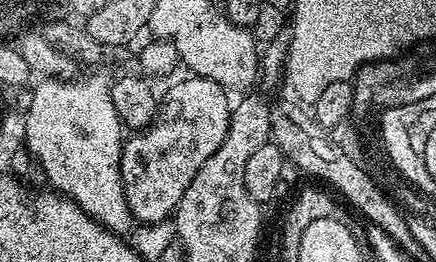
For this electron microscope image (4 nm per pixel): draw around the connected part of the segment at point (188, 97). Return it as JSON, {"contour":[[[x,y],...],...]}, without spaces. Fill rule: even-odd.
{"contour":[[[186,76],[175,82],[158,99],[155,118],[146,129],[132,133],[124,141],[121,152],[121,184],[125,188],[125,200],[129,204],[132,219],[139,224],[166,223],[174,215],[175,206],[185,196],[189,180],[201,172],[201,164],[221,148],[225,132],[229,132],[229,120],[233,102],[221,84],[208,78]]]}

